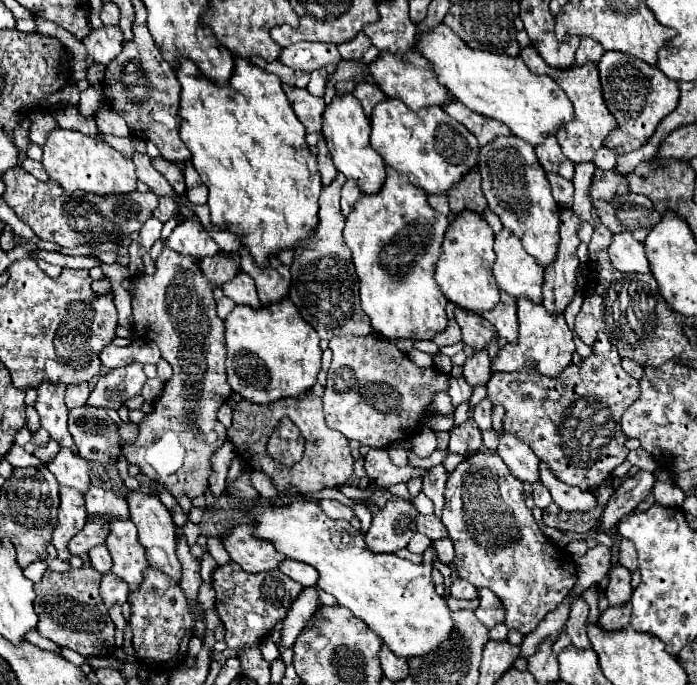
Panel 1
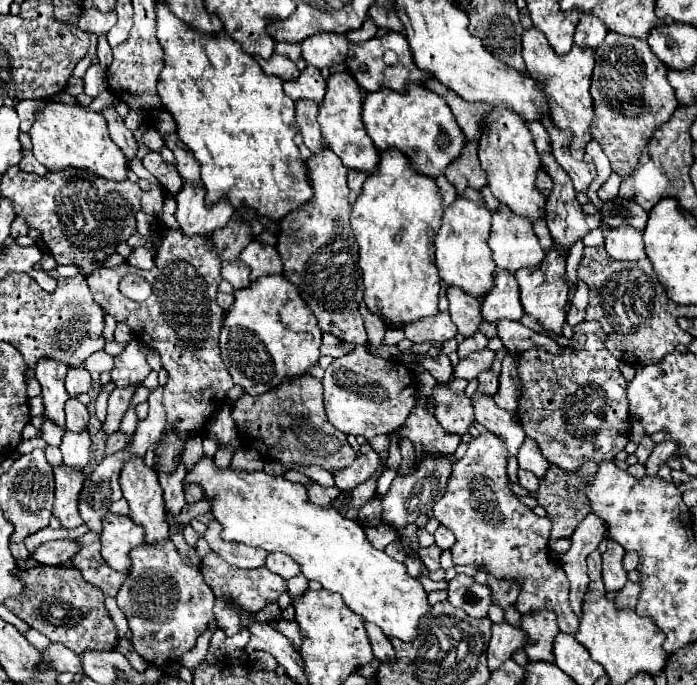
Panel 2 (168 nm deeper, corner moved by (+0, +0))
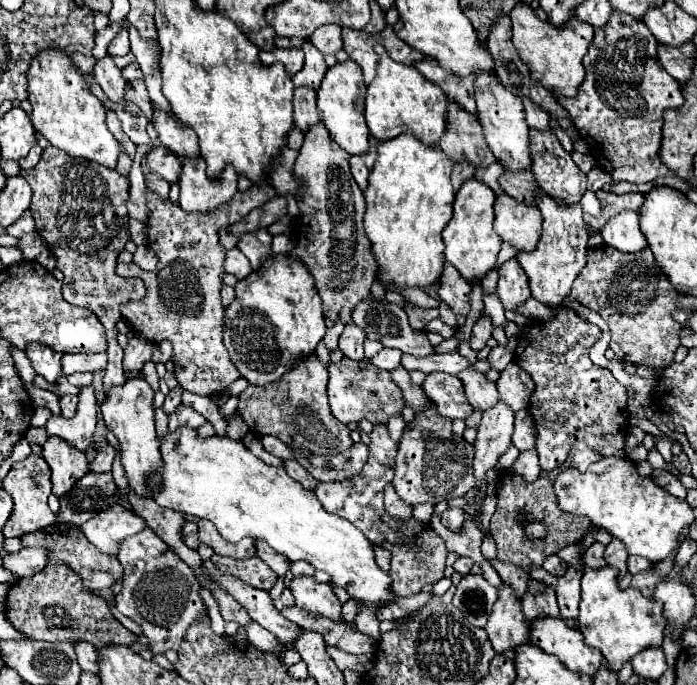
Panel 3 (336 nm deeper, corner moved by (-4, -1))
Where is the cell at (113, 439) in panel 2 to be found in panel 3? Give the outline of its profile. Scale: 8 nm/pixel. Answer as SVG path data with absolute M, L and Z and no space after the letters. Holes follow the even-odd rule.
M110 444L104 446L102 450L98 450L94 462L90 464L90 472L110 472L114 456L116 456L116 450Z

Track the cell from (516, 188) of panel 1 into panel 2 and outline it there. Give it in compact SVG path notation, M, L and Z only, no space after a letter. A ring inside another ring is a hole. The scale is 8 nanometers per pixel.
M494 109L490 119L486 121L486 131L478 143L478 157L482 169L488 175L488 187L492 189L494 197L506 205L512 213L526 217L530 223L546 217L546 197L536 187L536 175L542 167L540 155L534 147L532 133L528 131L522 117L516 113L508 113L508 109Z

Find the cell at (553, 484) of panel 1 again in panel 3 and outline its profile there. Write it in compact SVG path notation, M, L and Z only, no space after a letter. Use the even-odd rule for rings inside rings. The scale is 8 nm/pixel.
M526 408L516 412L512 444L518 450L530 450L530 448L536 446L536 422L534 422L532 414Z

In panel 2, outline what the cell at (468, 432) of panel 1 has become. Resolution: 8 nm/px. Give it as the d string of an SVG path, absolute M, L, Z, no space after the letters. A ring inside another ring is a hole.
M438 385L438 387L434 389L434 393L432 393L432 399L434 399L434 407L436 407L434 417L436 417L436 421L442 425L442 429L444 429L446 433L464 435L464 433L472 431L474 421L476 421L476 419L474 419L474 407L472 407L472 401L464 395L464 391L462 391L462 393L452 393L452 391L448 389L448 385Z

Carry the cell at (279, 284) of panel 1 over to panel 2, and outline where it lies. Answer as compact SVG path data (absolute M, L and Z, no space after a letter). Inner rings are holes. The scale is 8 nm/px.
M250 241L244 247L244 251L240 253L240 261L252 269L250 273L252 281L256 281L262 275L282 275L284 273L284 265L282 265L282 259L276 247L262 245L258 241Z

